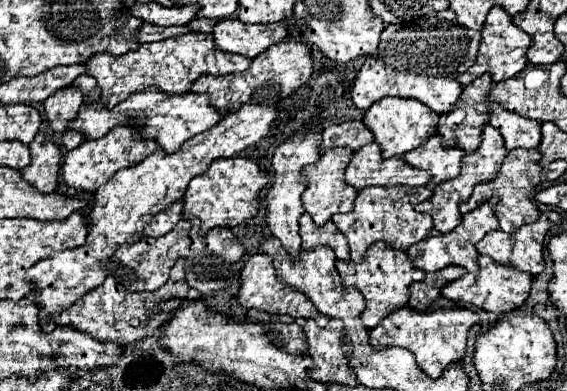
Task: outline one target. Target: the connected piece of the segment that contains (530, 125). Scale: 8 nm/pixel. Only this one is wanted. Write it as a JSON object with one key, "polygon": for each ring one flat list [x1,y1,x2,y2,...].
{"polygon":[[497,103,489,105,489,123,499,129,499,133,505,139,505,147,507,151,517,149,517,147,525,147,525,149,533,149,539,145,541,141,541,123,533,121,533,119,525,119,517,113,509,113,507,109,503,109]]}

